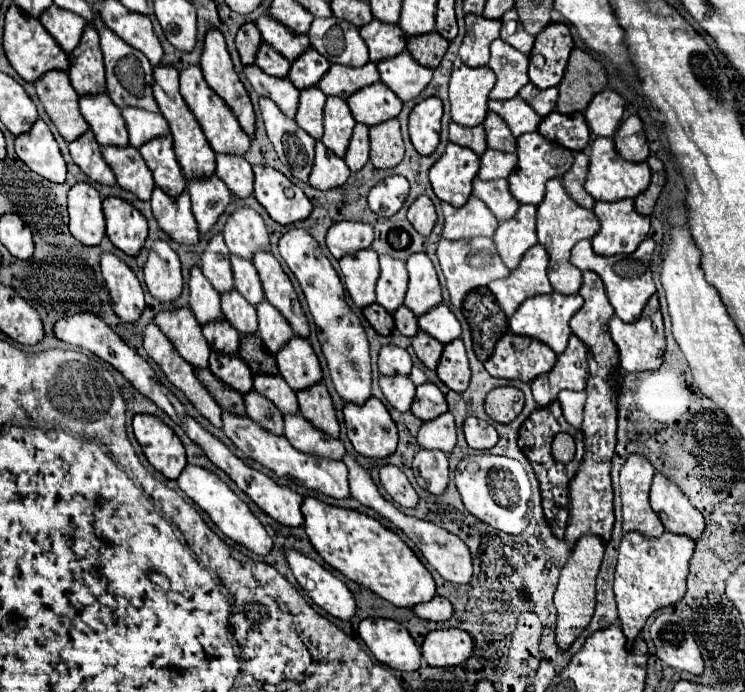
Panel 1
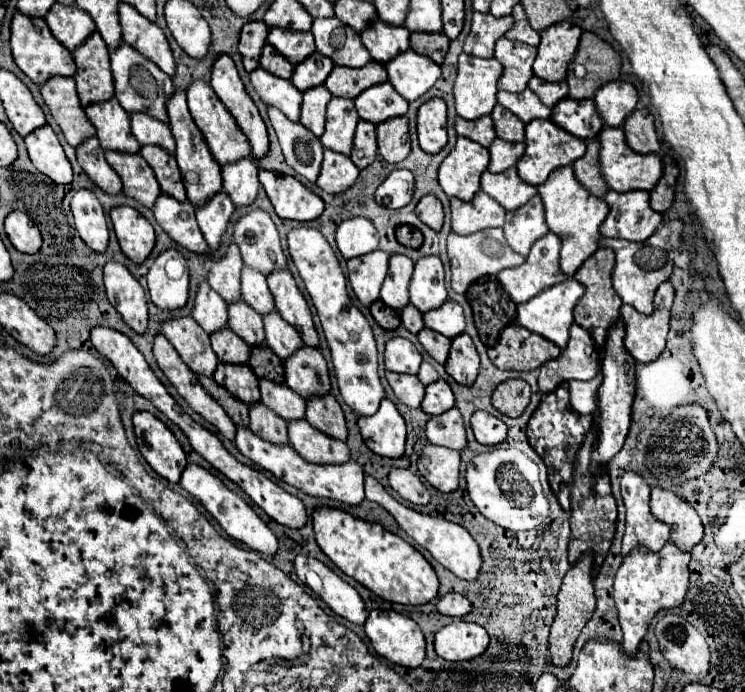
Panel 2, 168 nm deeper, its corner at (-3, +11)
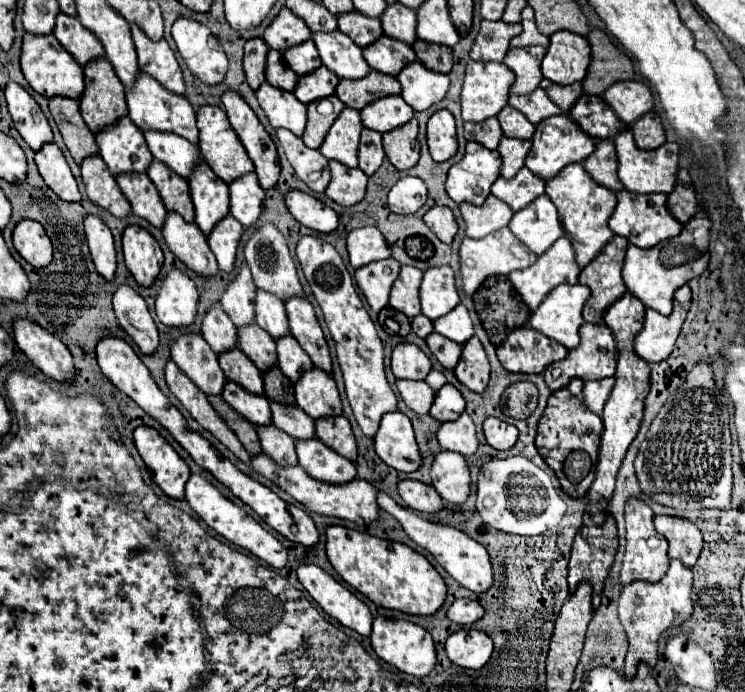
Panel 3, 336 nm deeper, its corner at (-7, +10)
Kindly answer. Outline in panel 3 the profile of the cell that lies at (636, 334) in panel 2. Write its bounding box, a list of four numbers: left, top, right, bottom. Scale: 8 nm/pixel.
[634,286,692,362]

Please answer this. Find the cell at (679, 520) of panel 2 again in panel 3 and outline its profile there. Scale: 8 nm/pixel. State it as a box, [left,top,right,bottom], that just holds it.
[654,516,702,568]

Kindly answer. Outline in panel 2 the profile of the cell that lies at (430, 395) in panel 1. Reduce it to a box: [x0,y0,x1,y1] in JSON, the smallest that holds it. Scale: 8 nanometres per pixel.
[422,379,454,415]

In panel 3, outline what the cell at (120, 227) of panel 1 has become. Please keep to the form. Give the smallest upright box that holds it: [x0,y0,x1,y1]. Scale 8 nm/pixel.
[124,226,164,286]

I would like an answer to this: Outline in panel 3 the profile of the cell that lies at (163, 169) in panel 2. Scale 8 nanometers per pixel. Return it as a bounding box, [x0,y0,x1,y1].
[148,160,194,222]

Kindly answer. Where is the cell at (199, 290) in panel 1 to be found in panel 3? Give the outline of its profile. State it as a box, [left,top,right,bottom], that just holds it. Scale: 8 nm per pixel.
[202,304,238,354]

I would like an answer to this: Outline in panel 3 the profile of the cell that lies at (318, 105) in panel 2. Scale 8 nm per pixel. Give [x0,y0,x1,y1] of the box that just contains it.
[302,96,344,150]

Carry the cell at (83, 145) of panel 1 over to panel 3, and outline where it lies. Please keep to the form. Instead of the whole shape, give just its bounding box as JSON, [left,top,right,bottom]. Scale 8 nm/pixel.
[82,156,130,218]

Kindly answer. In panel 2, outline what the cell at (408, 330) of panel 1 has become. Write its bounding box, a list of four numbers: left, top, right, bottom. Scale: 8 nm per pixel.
[400,305,424,333]

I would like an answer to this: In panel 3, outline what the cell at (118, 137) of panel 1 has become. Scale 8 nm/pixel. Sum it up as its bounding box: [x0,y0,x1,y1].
[96,116,154,176]

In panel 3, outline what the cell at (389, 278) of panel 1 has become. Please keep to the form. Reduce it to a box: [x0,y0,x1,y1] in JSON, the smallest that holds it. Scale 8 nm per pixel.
[390,266,422,318]

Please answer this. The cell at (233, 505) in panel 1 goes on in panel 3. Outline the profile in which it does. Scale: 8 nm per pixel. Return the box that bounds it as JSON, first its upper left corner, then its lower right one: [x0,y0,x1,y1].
[186,474,286,570]

